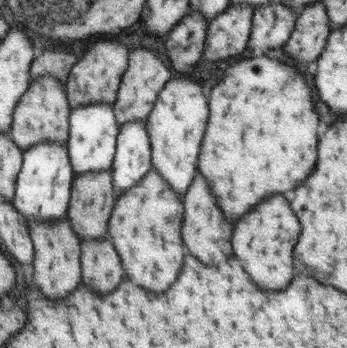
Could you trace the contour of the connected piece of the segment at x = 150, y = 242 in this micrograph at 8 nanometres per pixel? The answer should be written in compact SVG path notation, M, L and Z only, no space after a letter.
M156 171L148 172L140 184L118 196L109 233L116 241L130 279L150 293L166 291L176 281L184 263L184 243L180 237L184 217L183 196L176 193Z

